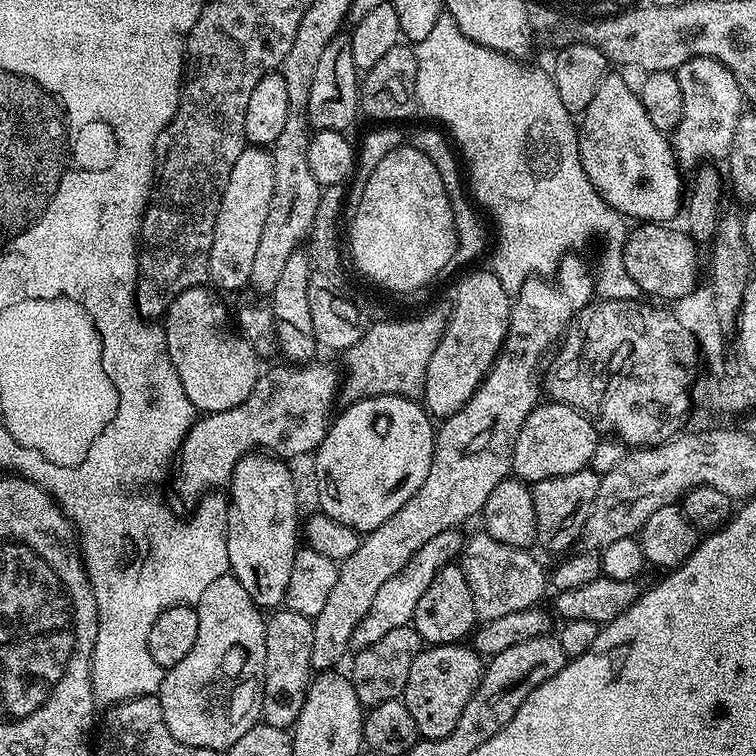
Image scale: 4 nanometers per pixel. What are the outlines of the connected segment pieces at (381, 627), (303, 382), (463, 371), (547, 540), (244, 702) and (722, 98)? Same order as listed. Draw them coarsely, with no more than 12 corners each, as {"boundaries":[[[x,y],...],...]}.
{"boundaries":[[[465,537],[430,538],[382,582],[354,626],[353,653],[411,625],[418,598],[459,557]],[[261,371],[250,398],[201,415],[172,488],[199,501],[244,456],[315,453],[338,372]],[[465,271],[426,366],[422,403],[458,414],[508,333],[495,271]],[[601,473],[531,485],[536,544],[564,554],[583,537]],[[231,574],[158,699],[178,742],[223,754],[262,720],[266,616]],[[682,62],[676,163],[723,161],[746,108],[722,62]]]}

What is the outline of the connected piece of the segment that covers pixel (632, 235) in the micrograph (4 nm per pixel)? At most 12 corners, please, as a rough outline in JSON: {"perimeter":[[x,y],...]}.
{"perimeter":[[641,223],[622,262],[645,297],[675,302],[700,276],[697,241]]}

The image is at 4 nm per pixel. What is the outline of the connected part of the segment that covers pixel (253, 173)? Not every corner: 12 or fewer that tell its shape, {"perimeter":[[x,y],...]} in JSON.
{"perimeter":[[246,146],[214,222],[208,274],[249,287],[274,198],[272,153]]}

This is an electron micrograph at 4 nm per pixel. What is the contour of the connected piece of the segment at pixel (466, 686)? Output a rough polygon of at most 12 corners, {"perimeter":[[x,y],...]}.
{"perimeter":[[463,643],[420,651],[402,699],[423,739],[458,726],[484,670]]}

